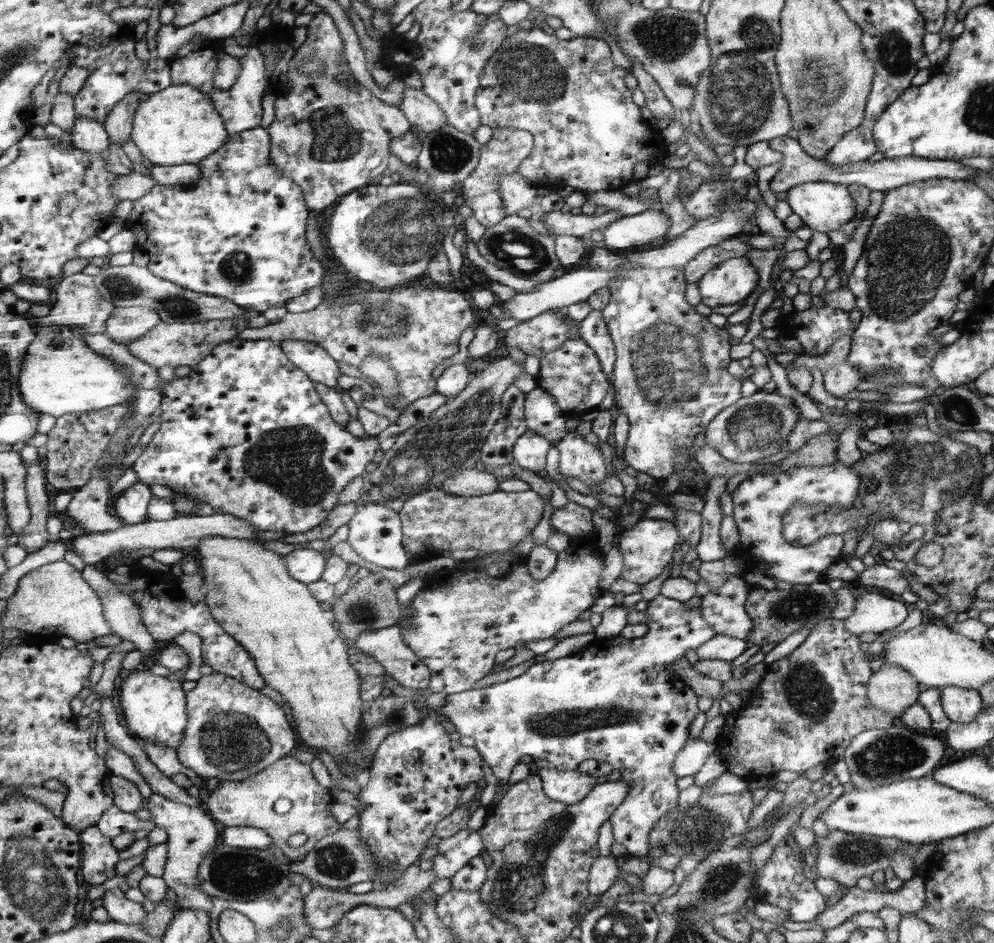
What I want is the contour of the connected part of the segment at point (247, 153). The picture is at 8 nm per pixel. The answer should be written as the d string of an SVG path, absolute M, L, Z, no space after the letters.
M256 127L251 130L244 130L230 134L230 141L211 157L204 158L197 164L200 169L200 180L184 185L166 186L155 184L155 186L142 196L140 200L132 204L132 212L124 225L134 233L136 237L136 249L148 254L149 265L147 268L158 278L182 286L182 288L194 292L201 292L208 296L218 296L231 300L234 304L244 309L250 309L257 313L266 313L272 307L284 307L293 298L299 297L308 290L321 286L326 270L322 266L323 262L312 256L309 242L306 242L306 218L308 218L308 207L302 188L298 183L292 182L283 170L278 170L271 162L271 135L267 128Z

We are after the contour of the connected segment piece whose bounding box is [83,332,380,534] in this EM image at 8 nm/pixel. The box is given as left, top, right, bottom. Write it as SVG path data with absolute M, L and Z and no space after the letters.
M105 332L86 333L83 339L96 354L102 354L104 358L111 358L111 361L115 362L115 366L127 370L131 374L131 382L140 391L145 392L151 388L157 388L163 397L162 407L157 411L161 419L161 425L158 431L154 433L151 442L143 448L142 454L138 456L132 465L131 470L134 470L137 474L137 482L149 486L161 484L162 486L170 487L174 491L186 491L196 496L201 502L210 504L215 512L232 513L234 516L251 522L261 531L274 530L294 534L294 532L306 532L307 530L312 530L314 526L318 526L330 514L330 510L336 506L338 492L344 490L344 486L350 484L352 478L360 476L365 471L366 464L372 462L375 452L380 449L380 443L376 441L376 435L366 434L364 440L356 440L350 432L344 430L343 426L340 426L334 419L330 418L330 410L326 402L321 398L319 391L316 390L316 382L305 371L300 370L300 367L296 366L283 353L280 341L264 339L257 341L256 339L235 337L232 340L215 346L208 356L205 356L191 369L190 375L182 378L174 377L172 380L163 381L156 367L150 366L150 364L144 362L141 358L133 355L126 345L116 344Z

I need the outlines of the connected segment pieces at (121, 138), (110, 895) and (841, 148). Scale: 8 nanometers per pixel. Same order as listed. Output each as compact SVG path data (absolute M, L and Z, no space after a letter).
M136 91L128 93L127 97L124 97L111 110L111 113L107 116L107 120L103 122L112 142L119 144L121 148L126 140L131 139L133 118L135 118L135 112L139 108L139 102L142 101L142 97L143 95Z
M119 887L106 890L102 894L102 906L107 910L109 918L116 922L129 924L140 924L144 922L147 914L142 905L126 898Z
M861 124L855 130L852 130L851 133L844 135L844 138L832 148L832 151L828 153L824 160L826 160L826 163L838 167L866 161L877 150L876 139L872 136L872 130Z

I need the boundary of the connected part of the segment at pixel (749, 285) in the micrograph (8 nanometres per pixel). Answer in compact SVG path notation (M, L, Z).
M748 257L720 262L697 281L701 302L708 307L728 306L746 300L759 284L756 268Z

